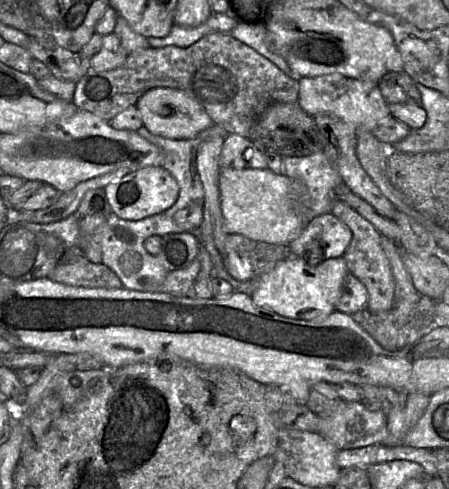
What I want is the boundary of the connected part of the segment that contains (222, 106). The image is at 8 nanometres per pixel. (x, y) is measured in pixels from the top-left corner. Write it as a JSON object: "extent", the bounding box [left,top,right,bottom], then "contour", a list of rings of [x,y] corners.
{"extent":[71,32,299,138],"contour":[[[216,32],[186,48],[149,47],[129,54],[118,68],[104,72],[89,70],[76,82],[71,102],[78,109],[108,122],[119,112],[134,106],[151,89],[178,89],[197,101],[215,124],[229,133],[250,138],[256,119],[269,105],[298,100],[299,78],[290,77],[229,32]]]}

